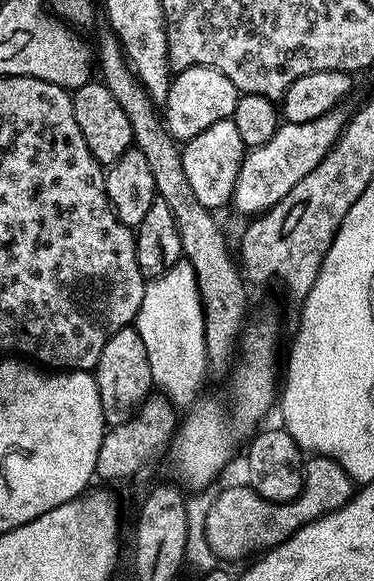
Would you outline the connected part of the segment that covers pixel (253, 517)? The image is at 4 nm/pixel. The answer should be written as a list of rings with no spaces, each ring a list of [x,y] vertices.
[[[317,454],[311,455],[304,464],[304,494],[288,504],[274,504],[255,492],[253,487],[245,487],[224,489],[206,512],[206,540],[222,562],[242,560],[245,556],[253,557],[275,548],[305,524],[344,506],[356,491],[355,481],[337,460]]]

